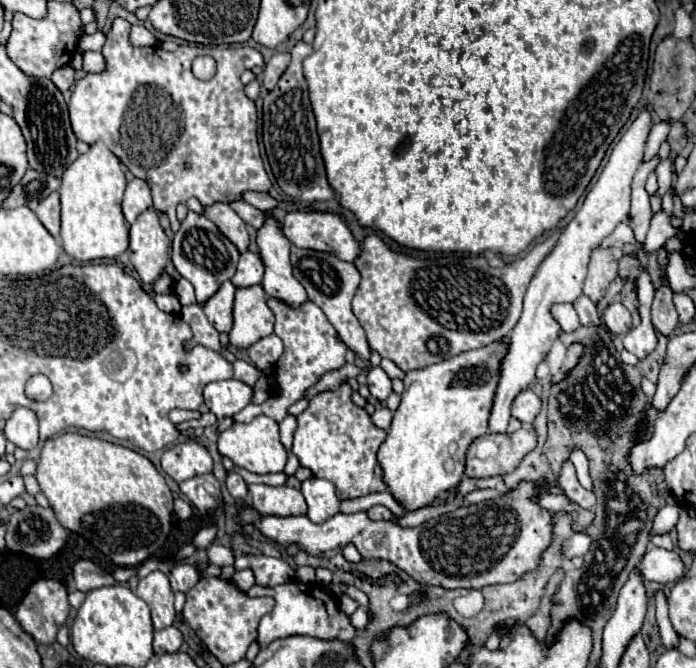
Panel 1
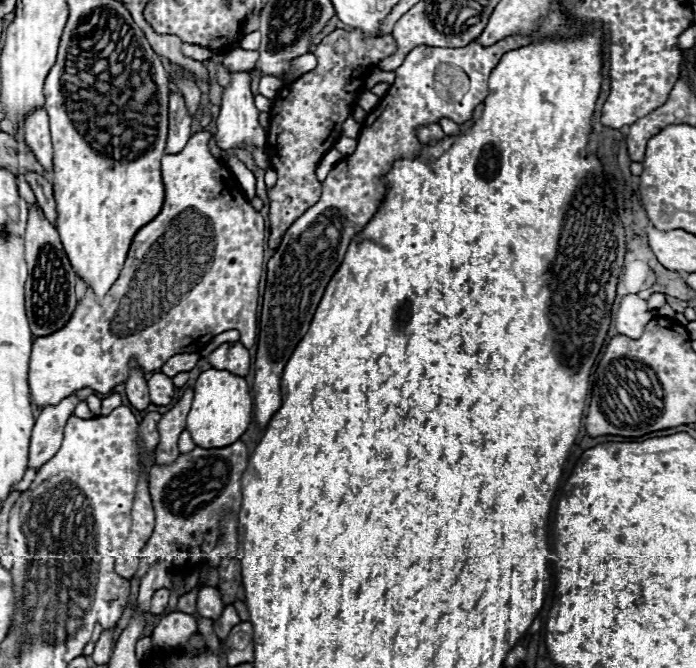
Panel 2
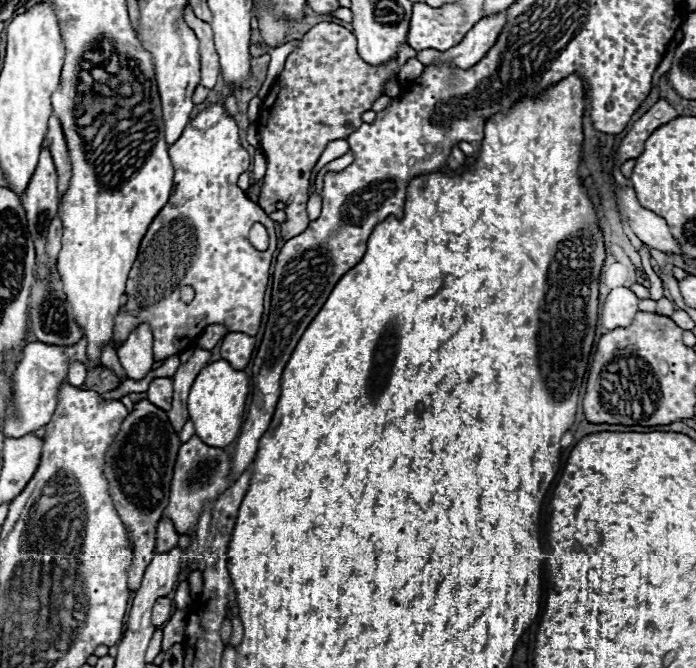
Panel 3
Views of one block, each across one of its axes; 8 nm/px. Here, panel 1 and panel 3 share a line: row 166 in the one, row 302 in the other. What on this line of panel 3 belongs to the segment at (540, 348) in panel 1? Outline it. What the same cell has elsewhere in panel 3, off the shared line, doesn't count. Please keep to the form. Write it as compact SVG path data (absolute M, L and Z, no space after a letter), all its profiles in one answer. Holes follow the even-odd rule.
M614 288L606 296L600 322L606 330L626 328L638 312L638 298L628 288Z

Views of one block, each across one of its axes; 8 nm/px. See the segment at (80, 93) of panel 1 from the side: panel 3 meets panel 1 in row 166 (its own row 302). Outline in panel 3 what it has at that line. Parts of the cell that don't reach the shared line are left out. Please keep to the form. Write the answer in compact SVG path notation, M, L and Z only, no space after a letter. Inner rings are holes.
M222 96L222 100L210 104L190 120L182 136L170 146L170 160L176 170L174 190L140 244L138 258L126 282L128 302L116 316L114 346L124 342L138 324L148 322L154 332L154 360L166 360L168 356L186 350L188 338L196 338L206 326L224 324L230 332L256 336L250 362L255 358L270 312L274 262L285 241L280 235L280 224L275 222L274 230L274 220L236 186L238 176L248 172L250 157L253 159L256 148L246 140L247 115L230 116L224 106L226 98L228 96ZM254 222L262 222L268 228L270 246L266 252L258 252L248 242L248 232ZM184 284L190 284L196 292L192 302L180 300L178 286Z

